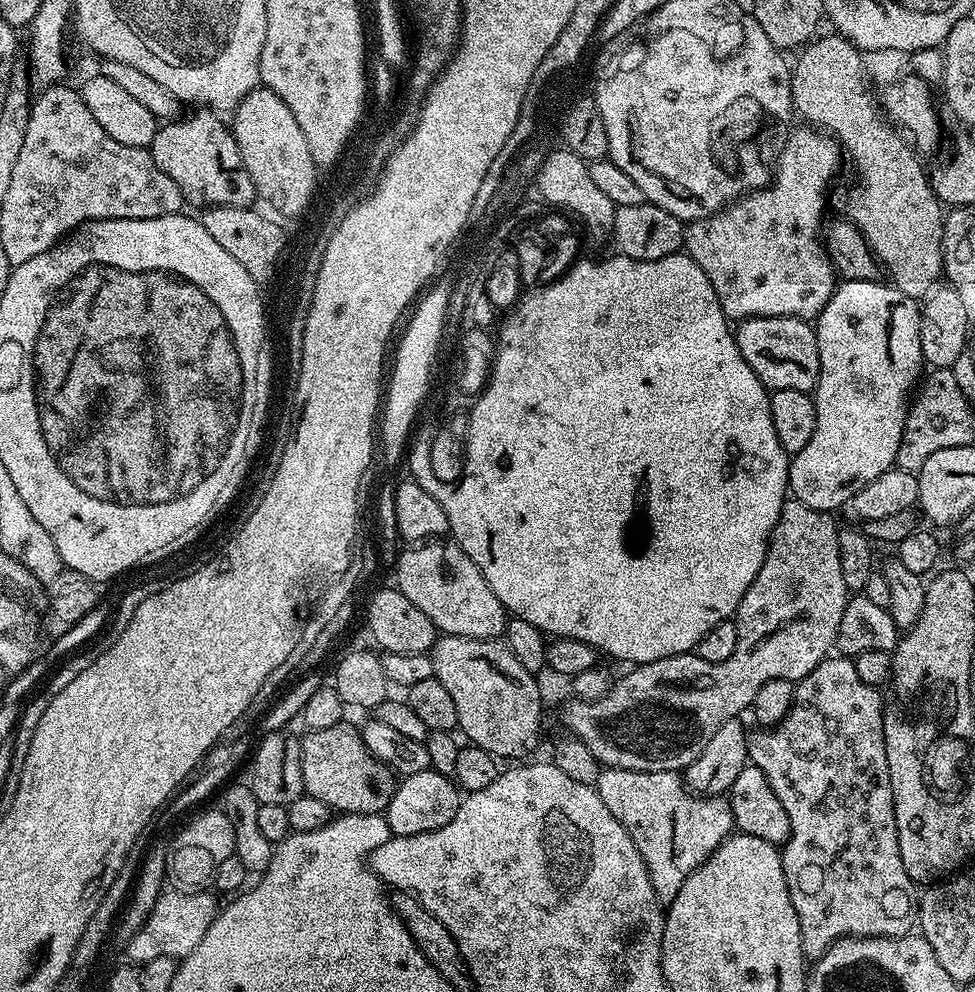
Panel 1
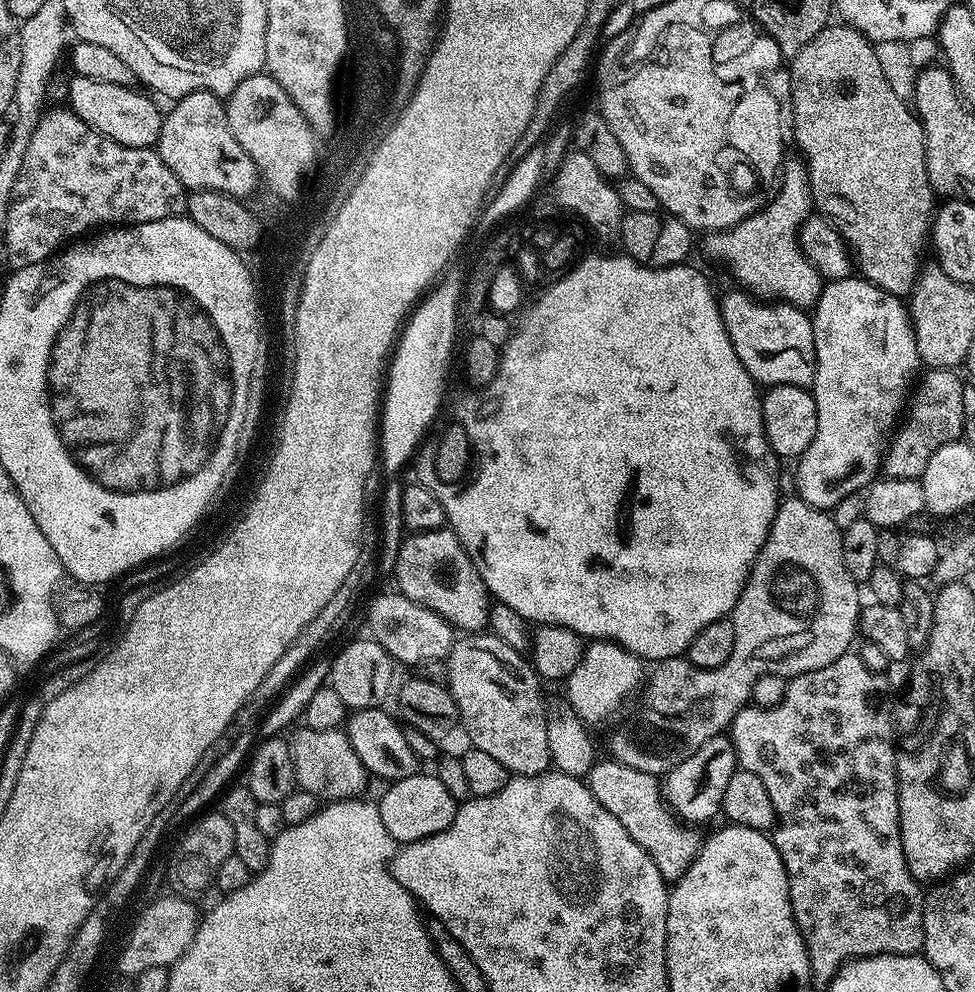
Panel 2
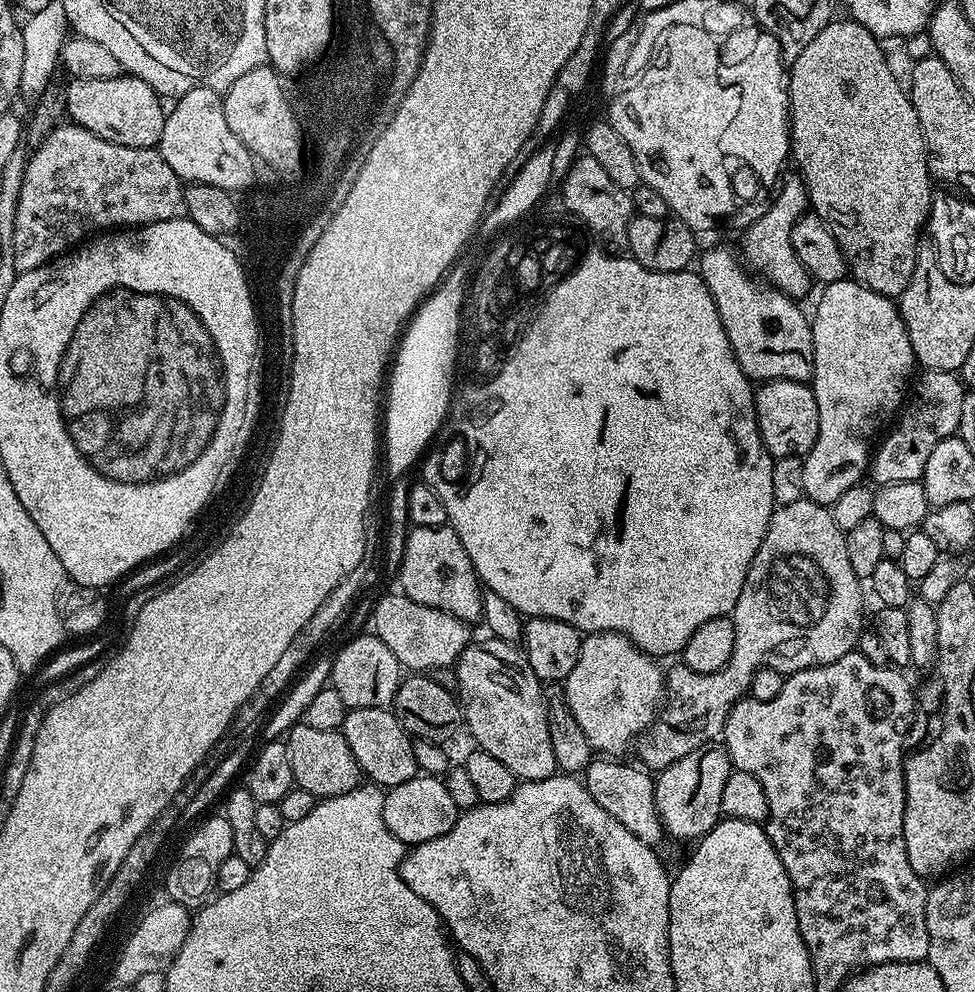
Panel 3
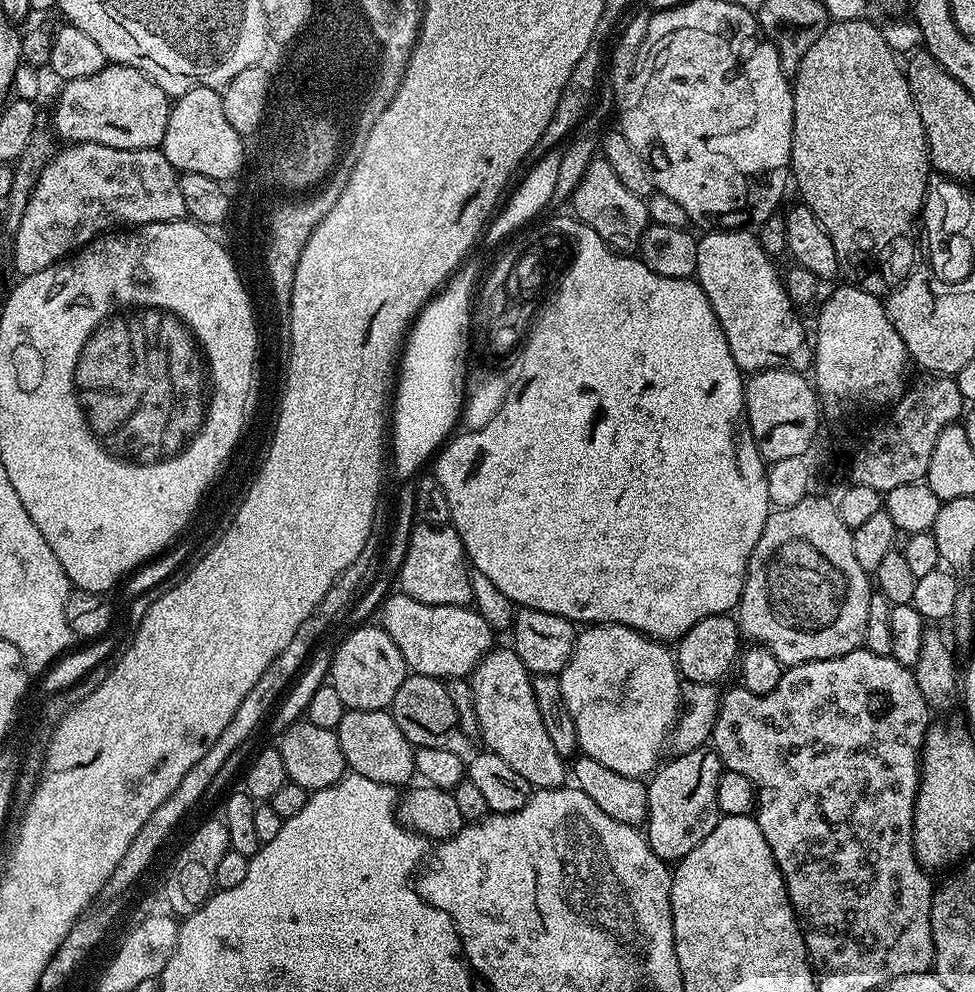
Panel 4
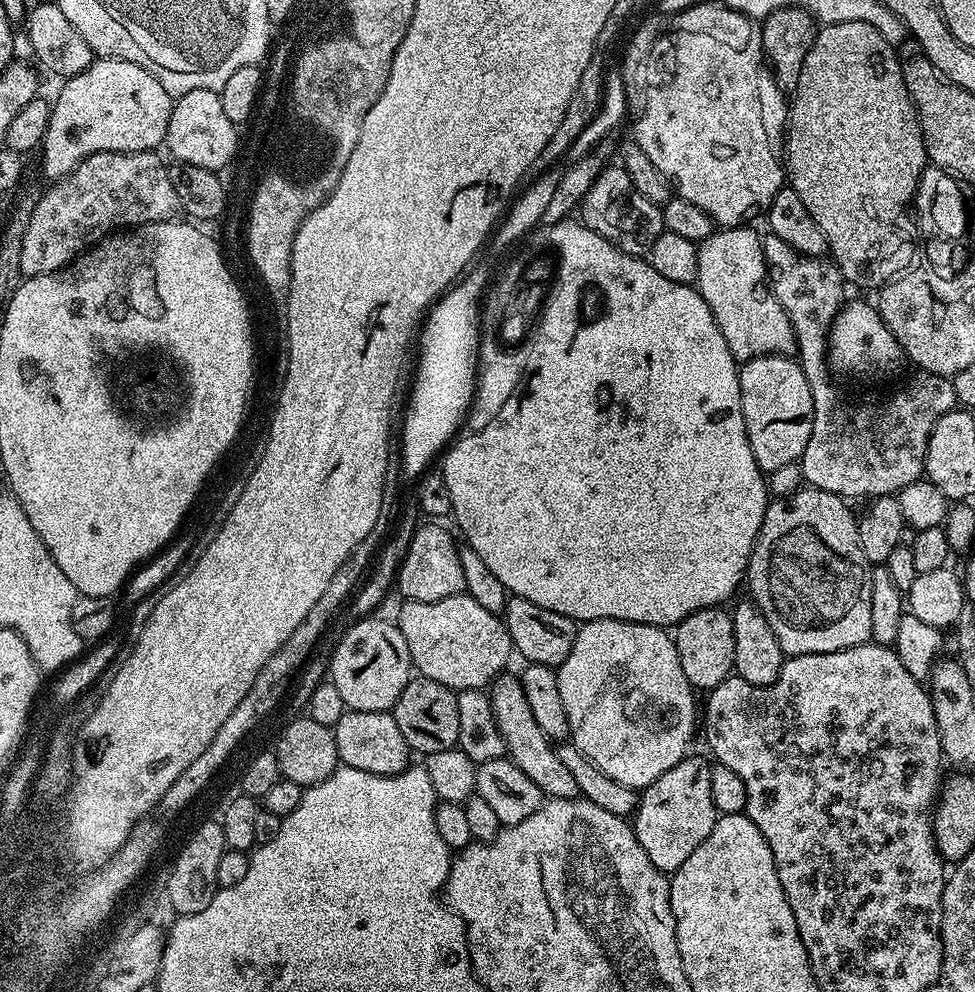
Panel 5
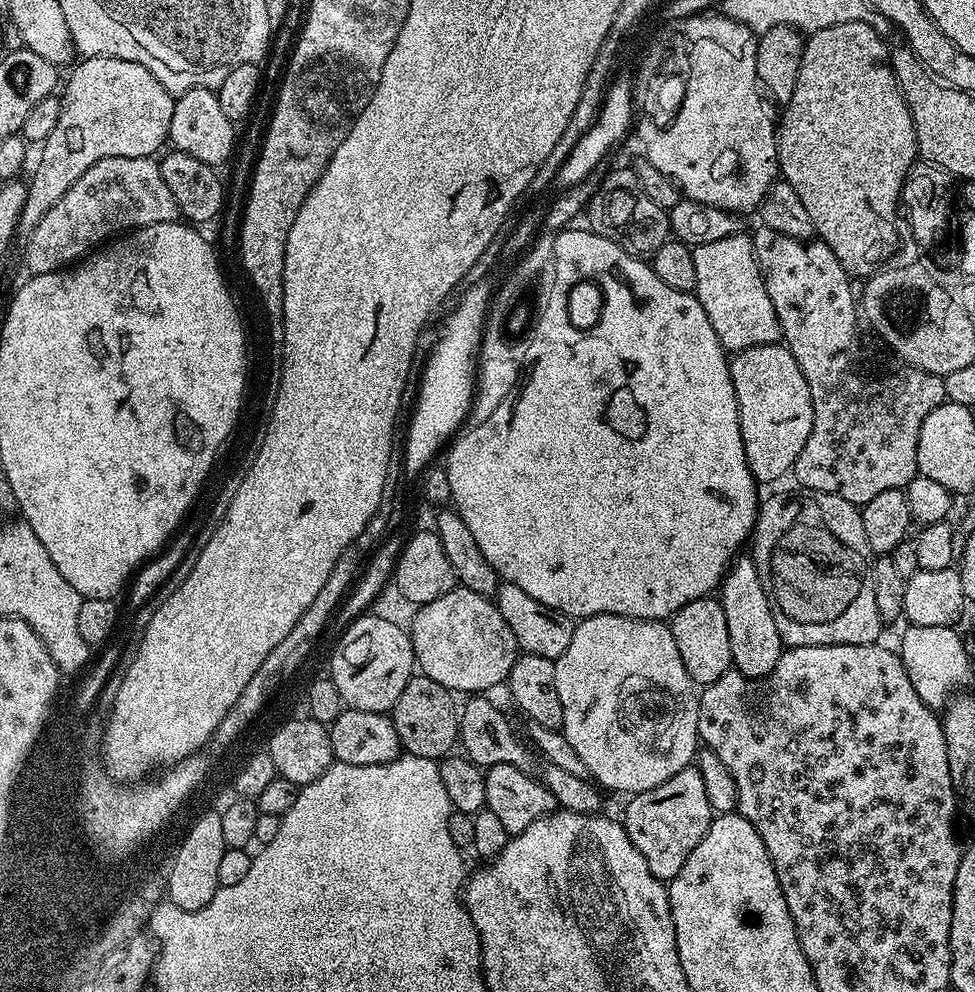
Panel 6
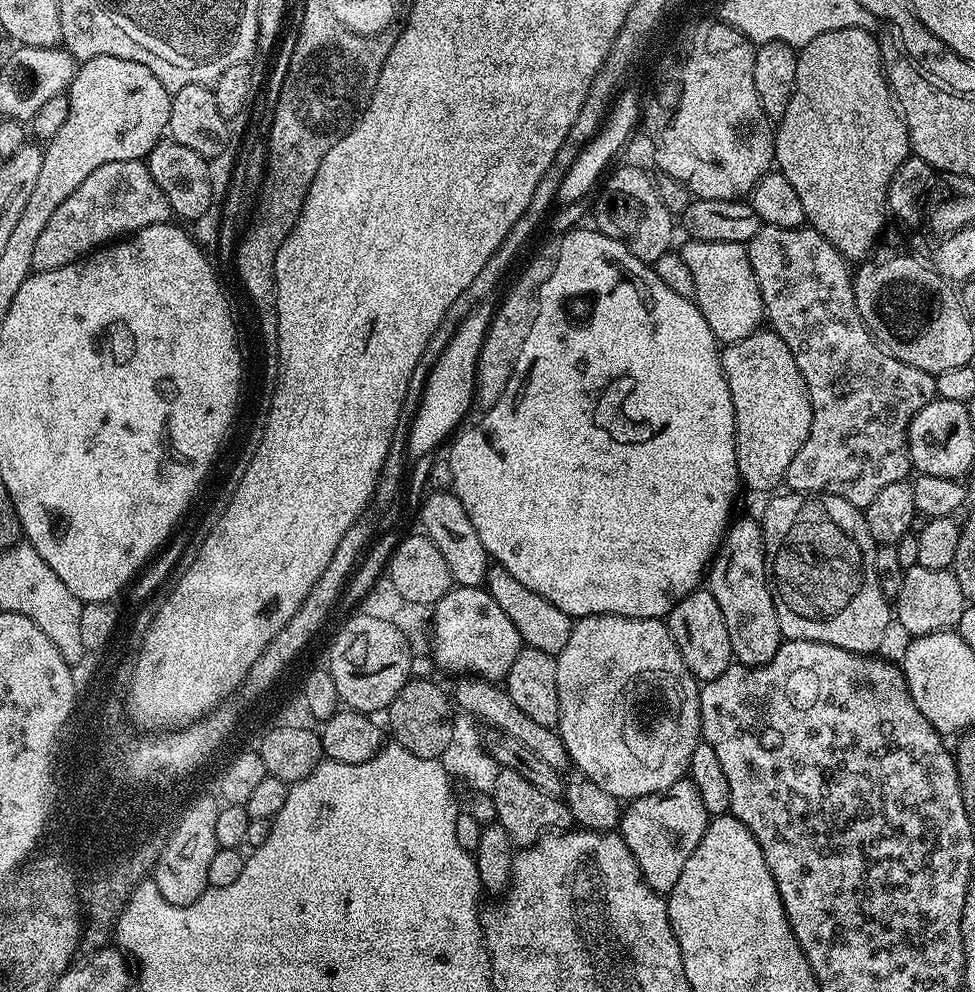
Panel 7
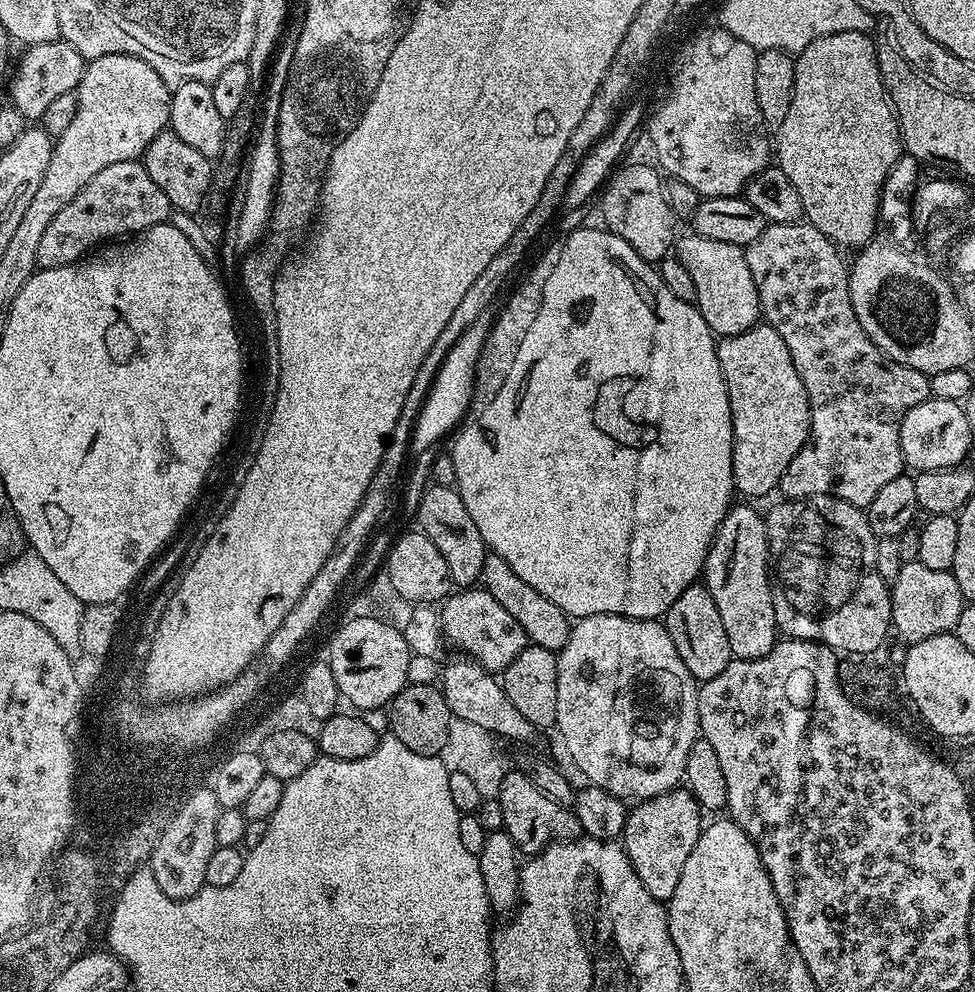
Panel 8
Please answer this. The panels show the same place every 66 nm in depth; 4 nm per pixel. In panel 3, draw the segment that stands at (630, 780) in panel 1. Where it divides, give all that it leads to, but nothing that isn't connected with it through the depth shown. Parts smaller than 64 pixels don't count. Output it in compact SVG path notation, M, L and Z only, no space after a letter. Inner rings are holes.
M593 758L582 773L582 783L594 802L598 802L598 806L602 806L606 814L618 818L618 822L622 822L622 826L626 826L630 834L642 838L642 842L647 844L659 845L662 825L660 815L656 812L656 786L653 777L635 763L620 763L624 762L616 758Z

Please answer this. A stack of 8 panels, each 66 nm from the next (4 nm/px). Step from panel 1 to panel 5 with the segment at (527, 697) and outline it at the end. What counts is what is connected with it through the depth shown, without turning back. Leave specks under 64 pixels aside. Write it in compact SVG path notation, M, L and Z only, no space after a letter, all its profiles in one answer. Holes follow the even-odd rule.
M502 674L496 678L490 690L490 697L495 722L506 744L509 759L539 786L545 797L553 800L575 799L579 792L574 777L558 758L556 748L548 737L542 734L541 727L534 720L519 679L515 675L508 675Z

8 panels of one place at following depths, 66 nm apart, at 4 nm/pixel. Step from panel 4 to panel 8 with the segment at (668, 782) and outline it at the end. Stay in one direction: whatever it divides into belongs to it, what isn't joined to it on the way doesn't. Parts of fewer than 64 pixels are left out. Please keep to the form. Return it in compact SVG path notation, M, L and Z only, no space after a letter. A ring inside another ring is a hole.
M677 786L671 792L663 792L651 796L649 800L639 801L627 813L622 847L638 878L642 878L642 886L650 890L654 899L666 902L674 894L678 878L686 866L686 858L690 858L690 850L694 850L694 842L698 842L700 837L700 816L702 817L700 803L684 786Z

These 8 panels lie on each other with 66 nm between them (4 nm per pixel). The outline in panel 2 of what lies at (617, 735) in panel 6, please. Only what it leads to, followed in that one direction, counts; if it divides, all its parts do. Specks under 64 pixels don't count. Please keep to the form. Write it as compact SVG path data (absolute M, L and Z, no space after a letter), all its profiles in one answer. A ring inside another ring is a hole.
M592 640L585 647L582 662L578 662L578 666L574 666L574 670L568 675L566 699L586 722L602 720L614 711L632 690L634 692L637 689L642 680L640 667L640 657L628 652L622 645L613 644L610 640Z

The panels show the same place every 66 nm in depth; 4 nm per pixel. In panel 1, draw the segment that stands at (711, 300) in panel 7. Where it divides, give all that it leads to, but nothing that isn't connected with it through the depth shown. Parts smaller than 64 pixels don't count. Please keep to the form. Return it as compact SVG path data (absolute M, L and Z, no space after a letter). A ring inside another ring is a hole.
M752 316L749 320L741 320L735 325L734 335L742 358L746 358L746 366L750 366L754 374L758 374L765 388L806 393L811 393L815 389L820 377L820 359L816 329L809 321L799 320L793 316Z

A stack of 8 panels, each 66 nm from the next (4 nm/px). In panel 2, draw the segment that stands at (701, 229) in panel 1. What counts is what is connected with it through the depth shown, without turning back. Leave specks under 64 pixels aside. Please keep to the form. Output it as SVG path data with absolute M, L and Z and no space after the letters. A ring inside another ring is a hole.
M797 158L783 165L782 179L778 191L769 199L760 211L746 219L725 228L722 232L711 233L707 237L708 248L728 267L728 272L737 280L744 292L768 302L783 302L793 304L796 308L811 309L820 297L822 277L818 269L808 261L800 249L800 226L813 211L812 194L808 186L808 169L803 159Z

